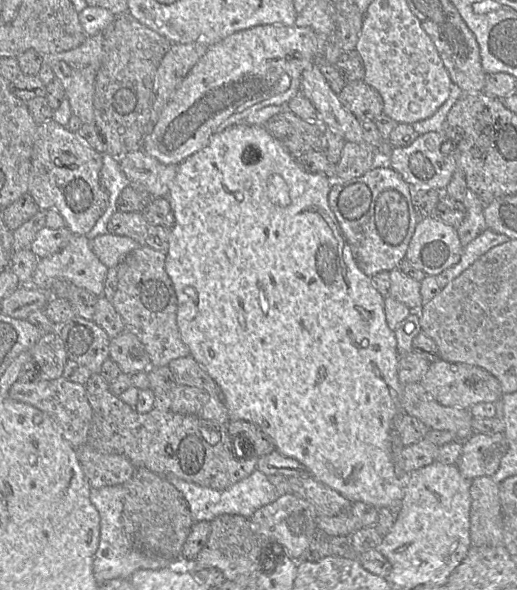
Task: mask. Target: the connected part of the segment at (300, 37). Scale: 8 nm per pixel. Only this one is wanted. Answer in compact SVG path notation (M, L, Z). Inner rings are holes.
M258 25L233 33L210 45L163 108L152 131L145 136L142 149L163 164L180 164L204 148L215 134L244 122L256 110L269 105L286 106L292 98L300 94L302 72L311 62L315 62L317 54L316 33L310 27L296 25Z

